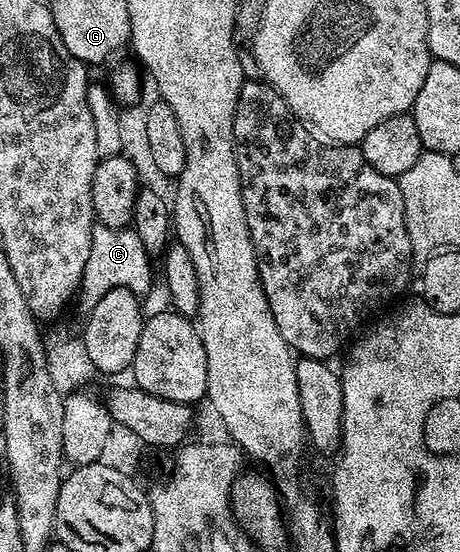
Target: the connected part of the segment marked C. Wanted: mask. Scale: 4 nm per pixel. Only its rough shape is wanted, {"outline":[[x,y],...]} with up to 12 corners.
{"outline":[[94,224],[79,290],[82,314],[107,291],[139,299],[153,285],[131,227]]}

